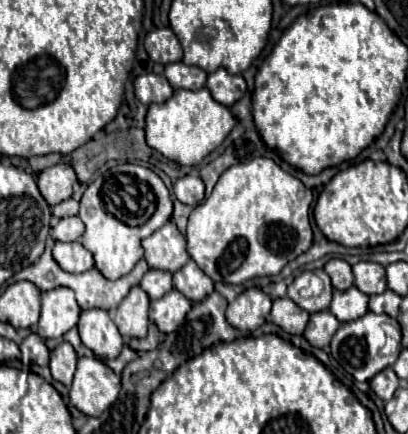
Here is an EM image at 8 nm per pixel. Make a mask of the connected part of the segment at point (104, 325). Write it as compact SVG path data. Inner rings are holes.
M87 309L81 311L79 317L79 335L81 341L103 359L115 359L123 347L123 337L115 327L113 319L103 309Z

